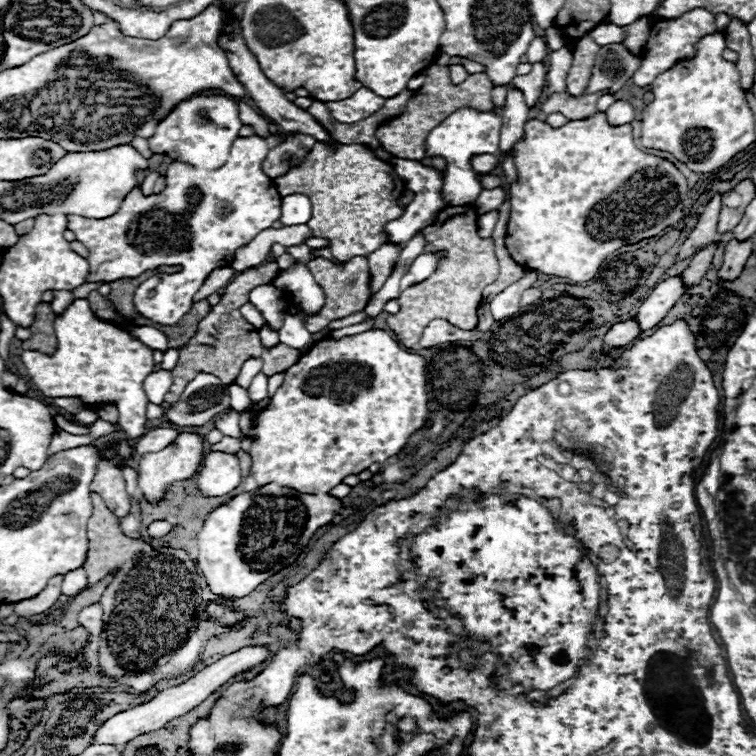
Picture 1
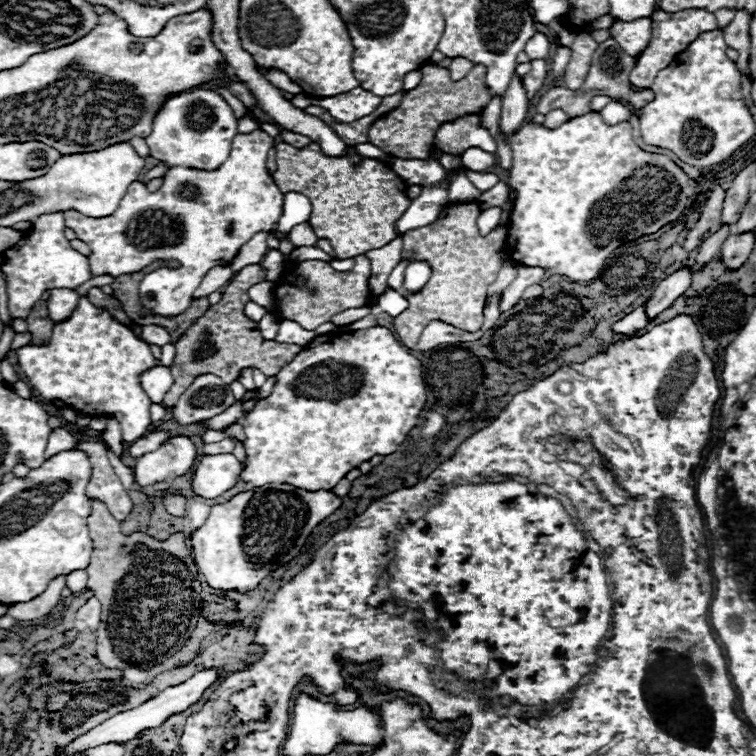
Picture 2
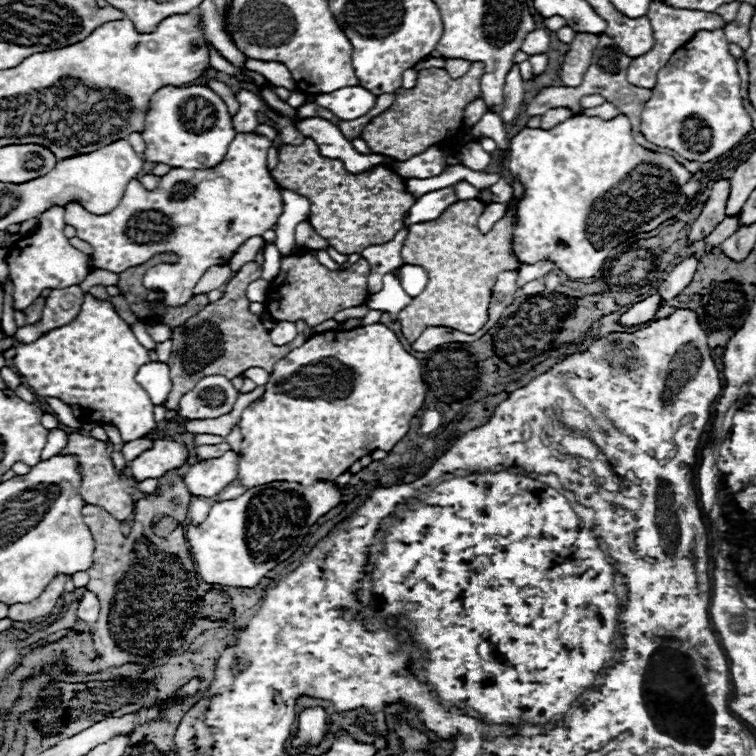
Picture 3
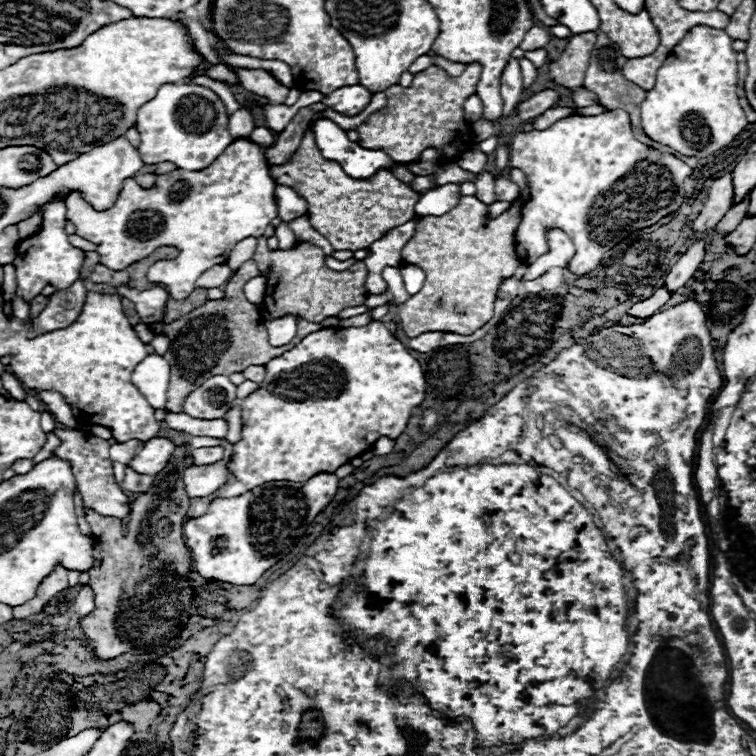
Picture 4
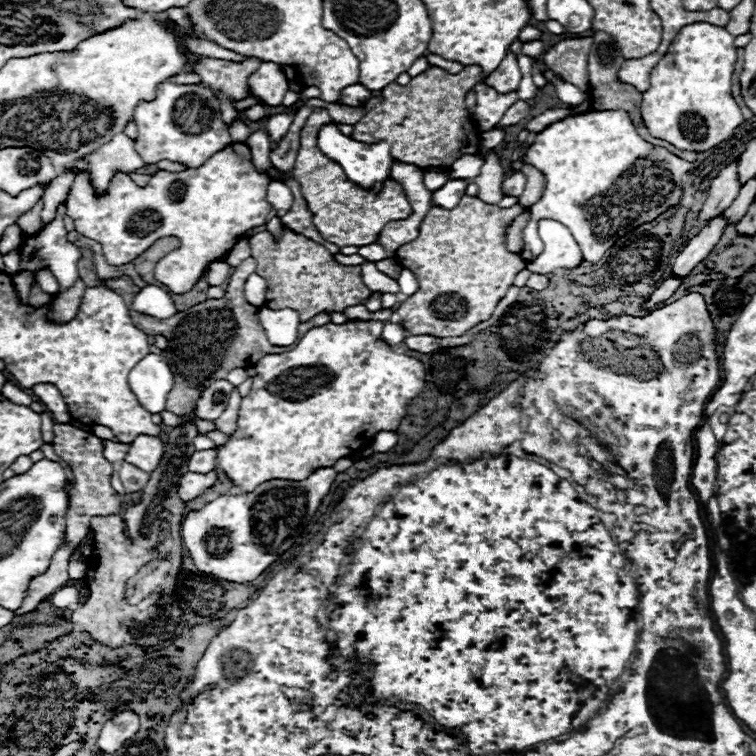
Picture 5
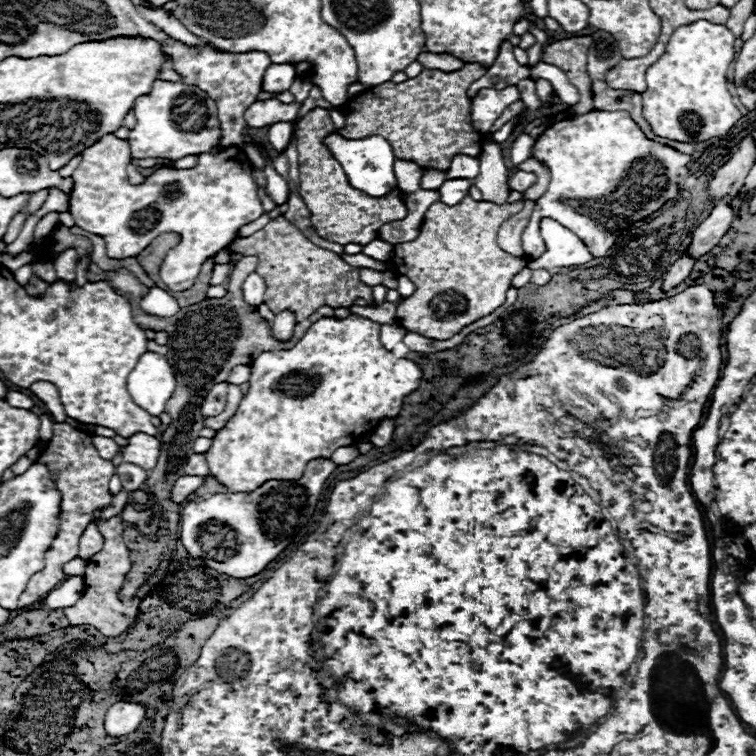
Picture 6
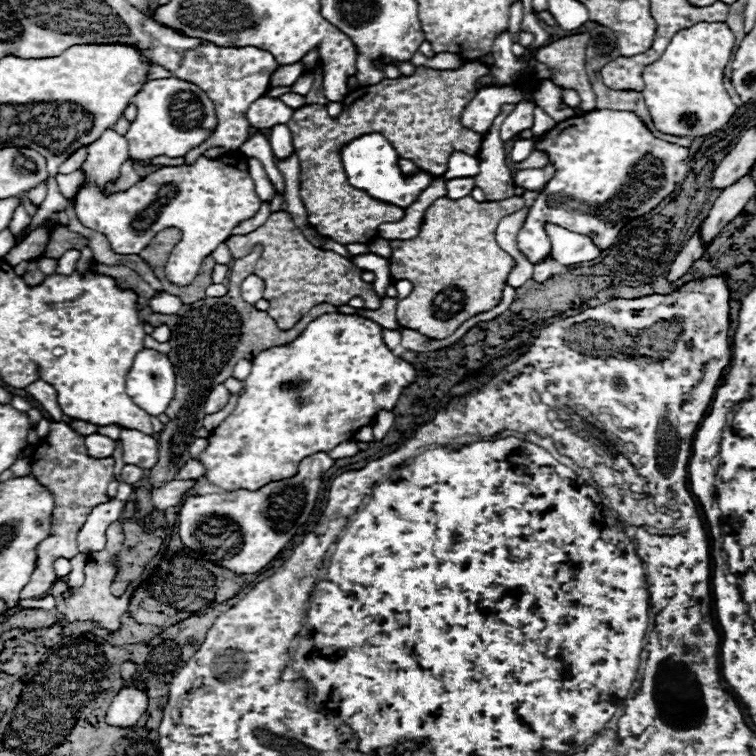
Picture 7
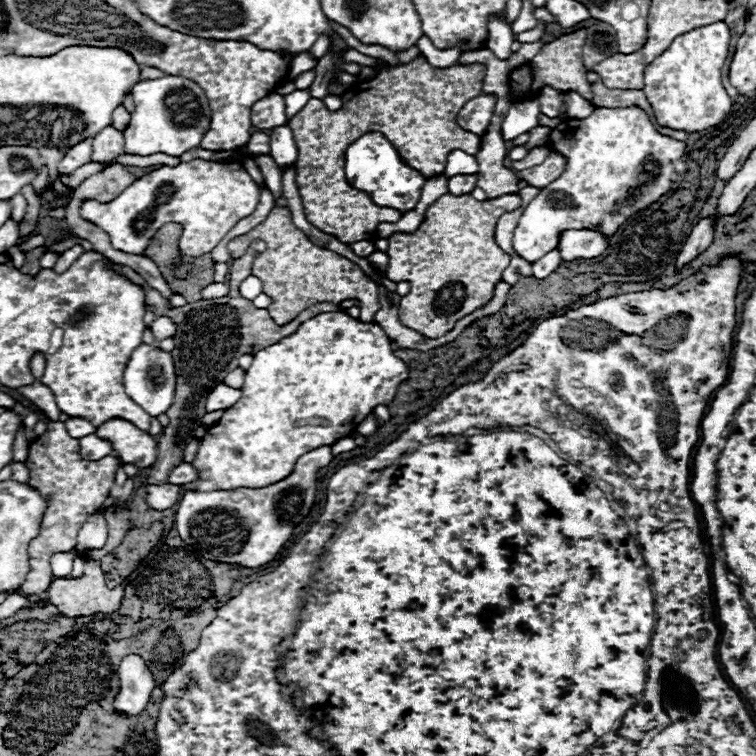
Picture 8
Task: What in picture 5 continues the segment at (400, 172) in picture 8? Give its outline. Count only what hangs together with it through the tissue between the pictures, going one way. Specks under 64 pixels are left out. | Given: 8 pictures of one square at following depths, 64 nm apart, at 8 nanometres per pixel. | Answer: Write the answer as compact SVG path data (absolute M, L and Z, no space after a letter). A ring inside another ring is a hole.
M330 124L320 130L318 146L326 156L336 160L344 168L344 172L352 184L356 184L368 192L378 192L382 188L382 180L390 176L390 166L392 166L394 158L390 156L390 146L386 142L364 144L364 142L358 142L358 140L344 136L334 124ZM426 170L424 172L424 184L426 184L426 188L428 190L438 190L438 188L442 188L444 184L446 184L446 180L448 180L448 176L444 174L444 172L436 172L436 170Z

